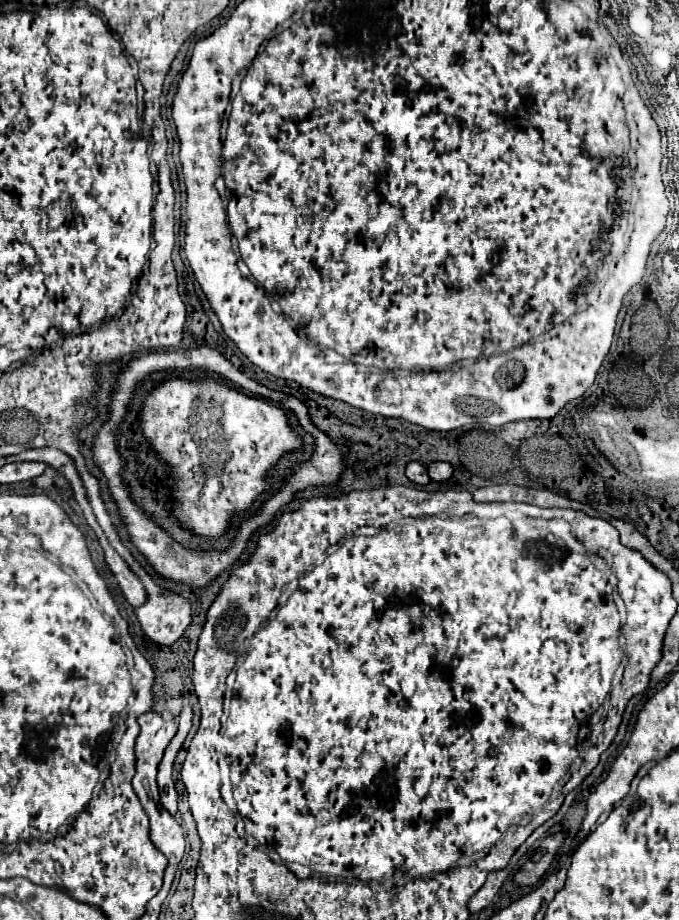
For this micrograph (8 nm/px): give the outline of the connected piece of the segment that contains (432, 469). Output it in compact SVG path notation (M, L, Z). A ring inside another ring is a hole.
M431 463L427 469L433 481L447 481L453 475L453 467L449 463Z

